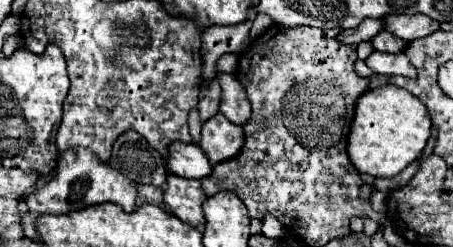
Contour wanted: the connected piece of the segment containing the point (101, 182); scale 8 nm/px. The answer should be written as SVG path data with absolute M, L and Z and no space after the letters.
M67 150L61 154L59 164L57 164L57 174L53 180L49 180L41 190L31 192L25 198L25 204L29 212L33 214L65 214L65 212L77 212L93 204L103 204L103 202L113 202L119 204L125 212L135 210L135 198L137 190L135 184L129 182L123 174L111 170L105 162L95 158L89 150Z

